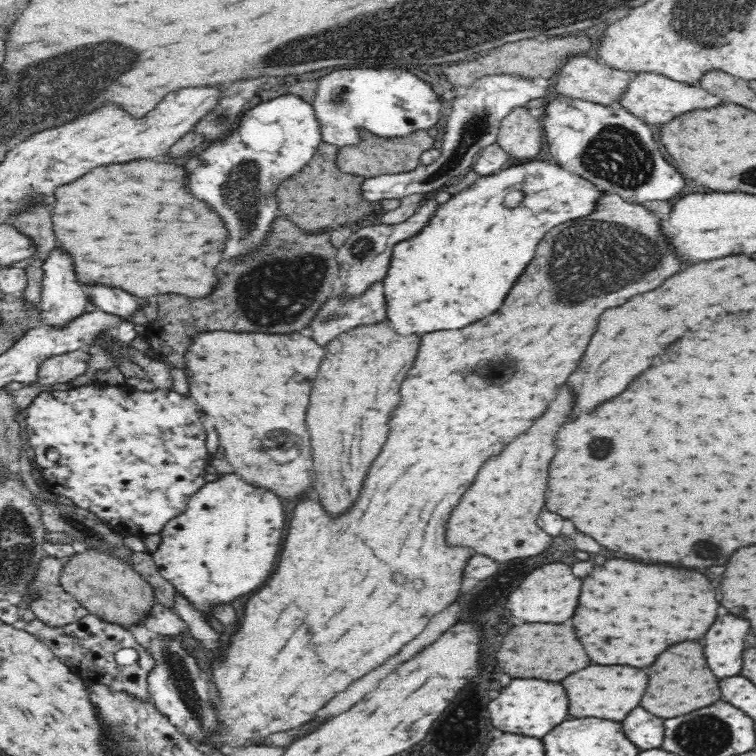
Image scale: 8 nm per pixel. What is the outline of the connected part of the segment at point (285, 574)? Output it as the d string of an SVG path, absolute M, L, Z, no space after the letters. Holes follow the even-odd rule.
M604 194L596 200L590 216L568 222L556 240L550 234L542 238L536 258L512 288L498 314L464 330L422 336L418 356L400 384L402 402L392 416L388 442L368 472L356 508L338 520L328 520L326 512L312 500L300 500L294 508L276 572L252 594L244 608L244 626L238 628L224 656L216 660L214 682L222 694L224 708L220 708L220 718L224 720L224 732L220 730L222 736L216 734L218 738L211 738L211 742L240 746L248 738L304 724L334 694L378 668L404 642L414 640L432 616L456 600L460 574L470 554L444 546L444 526L448 520L444 516L456 508L474 484L478 470L490 458L496 458L518 434L526 432L546 412L548 404L556 400L560 386L564 386L564 380L584 356L602 310L654 290L672 274L688 268L676 256L676 246L666 240L670 238L662 232L662 220L652 210L640 204L624 204L616 194ZM506 360L512 364L512 376L504 384L490 380L488 372L492 368L480 368L480 364L504 364ZM472 372L488 379L488 384L482 388L468 384Z

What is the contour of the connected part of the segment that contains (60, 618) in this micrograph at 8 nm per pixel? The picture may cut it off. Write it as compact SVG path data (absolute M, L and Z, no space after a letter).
M66 591L46 592L39 595L38 598L32 600L30 610L33 610L42 622L52 626L70 624L89 613Z

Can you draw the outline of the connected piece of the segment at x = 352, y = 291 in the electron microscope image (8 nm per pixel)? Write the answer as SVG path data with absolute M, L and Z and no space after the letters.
M436 193L426 195L423 202L420 202L416 212L404 222L392 225L383 223L361 227L356 232L353 232L341 247L337 248L335 259L339 264L342 292L346 292L348 295L359 295L372 282L378 282L378 280L384 278L391 261L393 246L401 240L416 236L416 232L420 232L430 222L430 218L436 214L438 202L436 202L435 195Z

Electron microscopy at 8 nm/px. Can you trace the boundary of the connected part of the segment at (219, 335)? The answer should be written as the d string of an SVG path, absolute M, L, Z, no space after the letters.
M200 332L196 334L196 338L192 340L193 344L187 353L188 368L186 368L186 374L189 384L190 397L198 402L198 408L202 408L208 416L214 418L214 426L216 426L216 432L218 432L219 443L224 448L225 460L228 461L232 468L234 468L234 474L241 476L248 484L255 486L256 488L263 488L264 490L272 491L276 496L282 498L282 500L288 500L288 502L294 502L298 498L302 498L310 488L312 488L312 478L310 478L310 472L290 472L286 466L280 466L276 462L272 462L268 456L266 456L266 450L262 446L262 440L270 434L270 432L290 432L294 436L300 436L300 438L310 438L308 436L308 430L306 430L306 408L308 408L308 396L310 396L310 390L312 390L312 380L318 376L319 366L321 365L322 358L326 356L325 347L316 344L312 338L305 338L299 332L290 334L262 334L251 332Z

